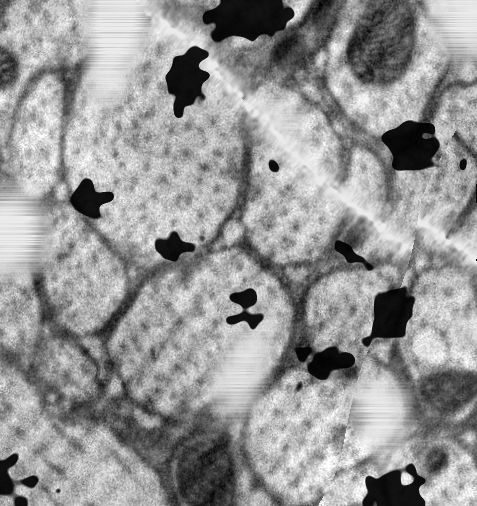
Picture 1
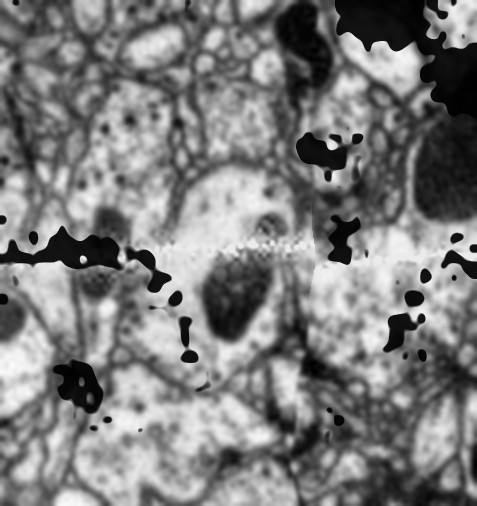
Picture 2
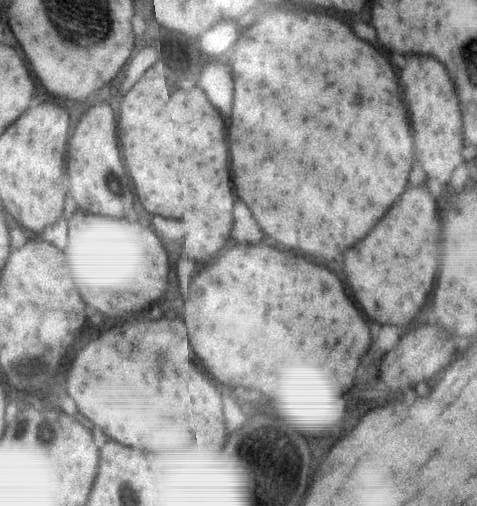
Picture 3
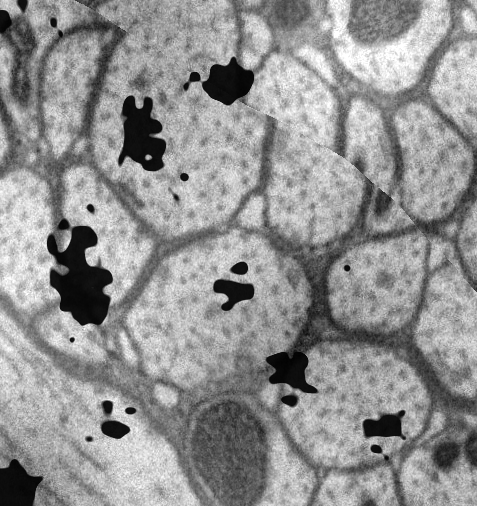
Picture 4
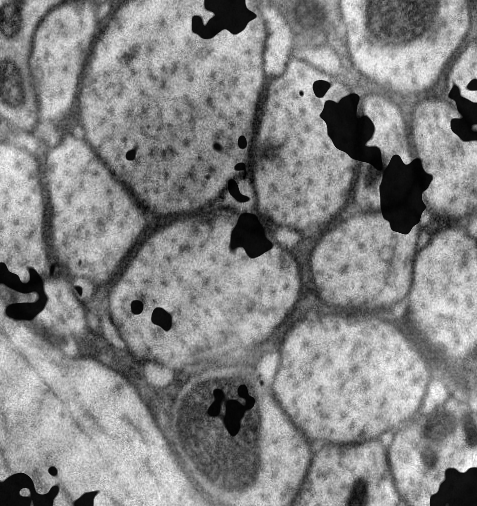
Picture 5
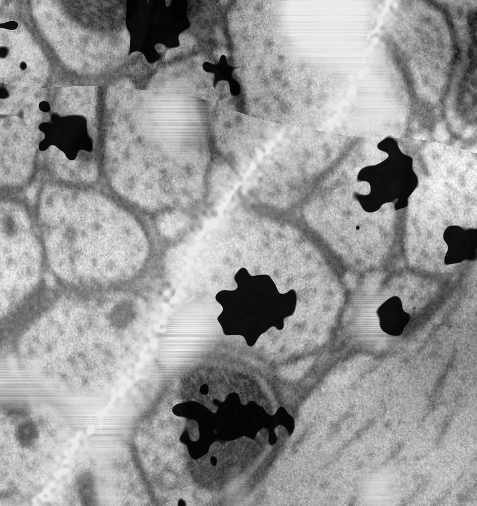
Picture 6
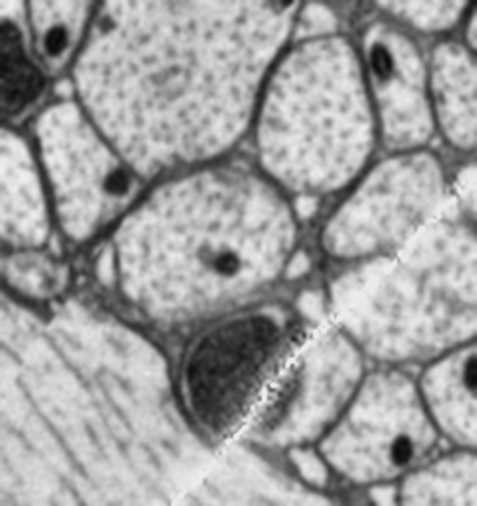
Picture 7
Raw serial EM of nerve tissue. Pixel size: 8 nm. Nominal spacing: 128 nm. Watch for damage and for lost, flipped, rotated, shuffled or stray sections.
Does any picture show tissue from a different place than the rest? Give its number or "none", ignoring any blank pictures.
2

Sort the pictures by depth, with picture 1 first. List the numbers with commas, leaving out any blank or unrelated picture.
1, 3, 4, 5, 6, 7

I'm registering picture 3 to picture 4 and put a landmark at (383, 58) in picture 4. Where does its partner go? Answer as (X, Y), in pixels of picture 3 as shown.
(76, 50)

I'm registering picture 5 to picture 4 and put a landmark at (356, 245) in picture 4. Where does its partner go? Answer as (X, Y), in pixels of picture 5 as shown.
(341, 233)

